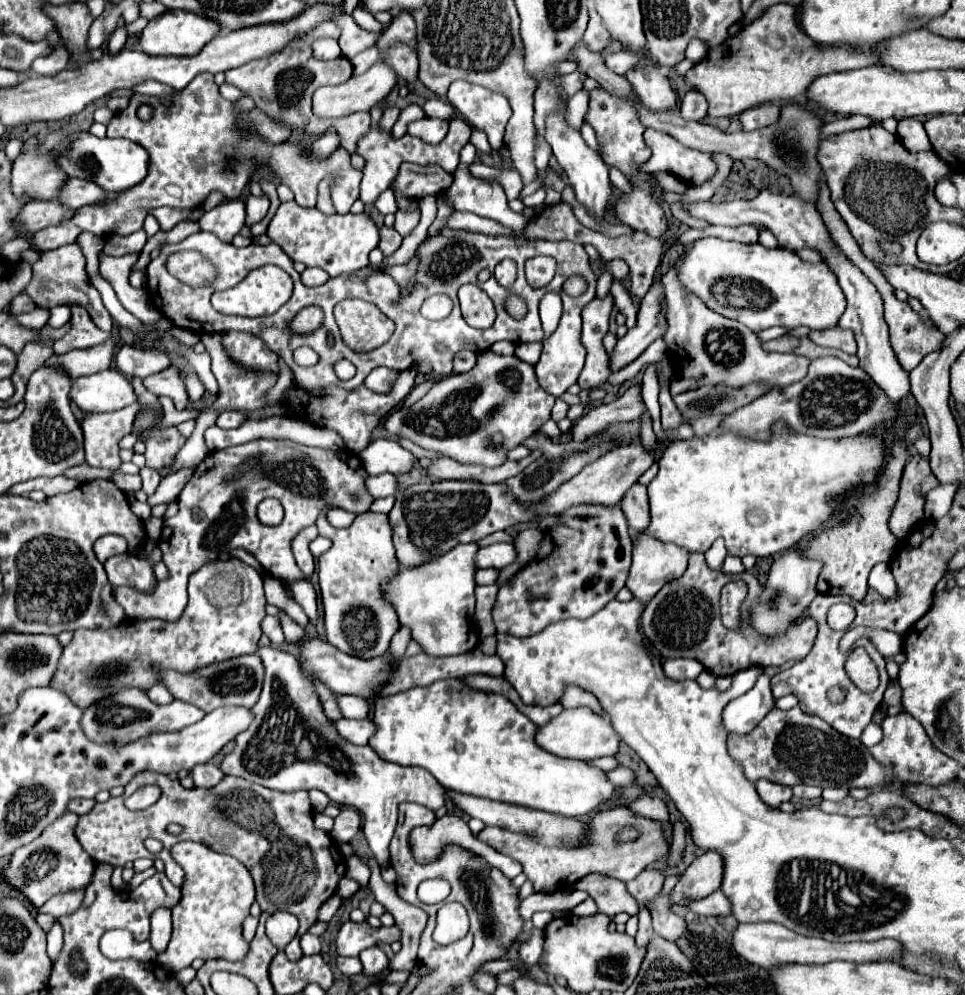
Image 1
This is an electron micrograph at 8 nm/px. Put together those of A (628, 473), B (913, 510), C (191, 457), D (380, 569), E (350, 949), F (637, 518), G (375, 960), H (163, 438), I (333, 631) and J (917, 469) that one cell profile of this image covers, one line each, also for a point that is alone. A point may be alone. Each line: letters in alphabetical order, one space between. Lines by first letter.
A
B J
C
D I
E
F
G
H

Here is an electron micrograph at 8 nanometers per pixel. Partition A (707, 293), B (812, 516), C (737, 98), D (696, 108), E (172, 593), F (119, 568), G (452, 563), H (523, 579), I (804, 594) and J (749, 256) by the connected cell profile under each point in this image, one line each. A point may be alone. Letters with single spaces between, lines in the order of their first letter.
A J
B
C
D
E
F
G
H
I

